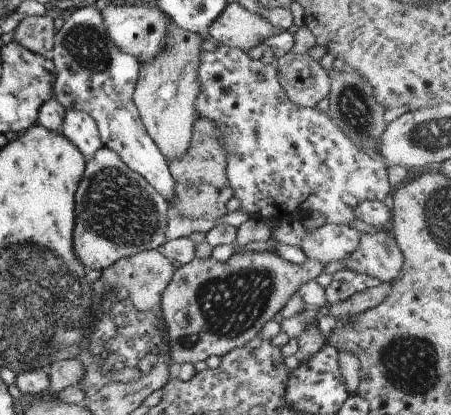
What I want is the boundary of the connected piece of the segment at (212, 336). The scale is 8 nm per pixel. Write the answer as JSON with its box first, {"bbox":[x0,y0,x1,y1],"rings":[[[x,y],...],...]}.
{"bbox":[160,251,324,365],"rings":[[[268,251],[236,253],[224,262],[218,262],[212,257],[205,259],[194,257],[190,262],[181,264],[172,273],[170,282],[160,297],[171,362],[178,364],[190,362],[193,365],[198,360],[206,360],[208,356],[221,357],[233,348],[245,345],[251,338],[257,336],[264,324],[272,319],[274,313],[279,312],[300,286],[305,282],[314,281],[323,267],[324,265],[310,259],[294,264]]]}

